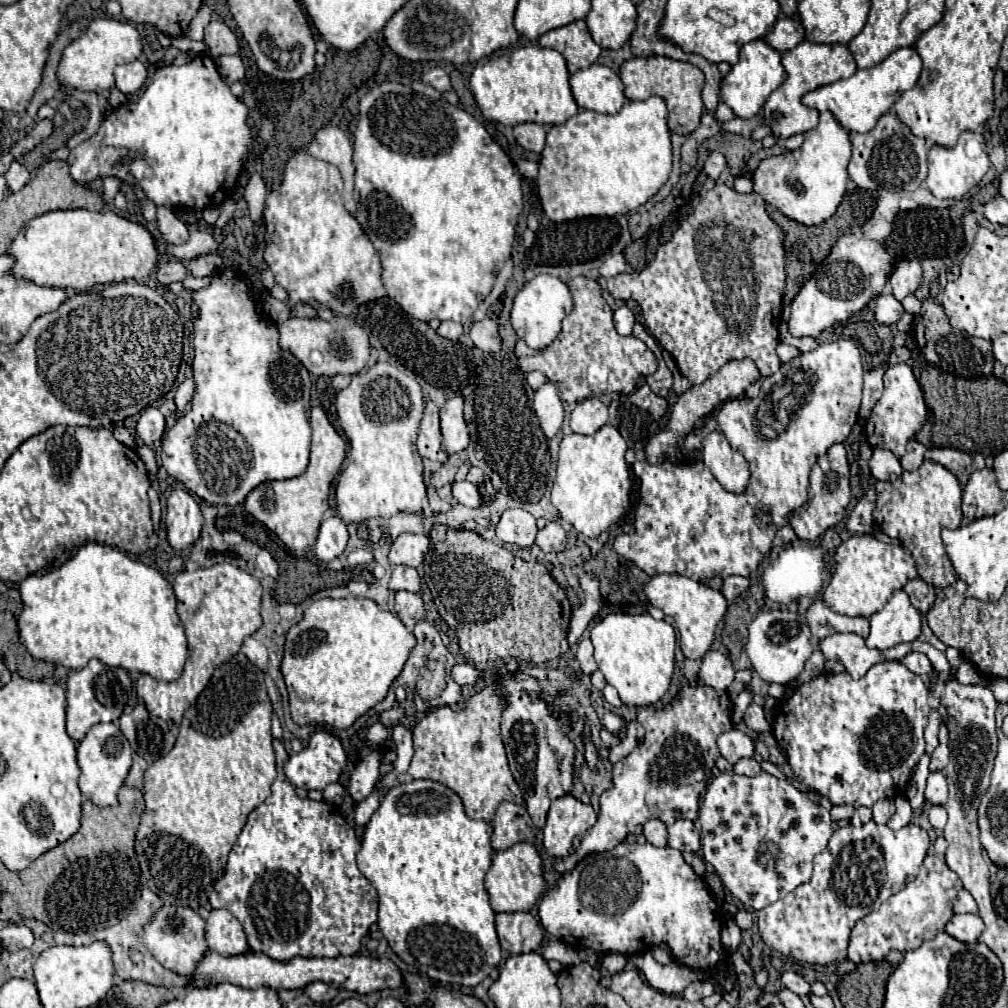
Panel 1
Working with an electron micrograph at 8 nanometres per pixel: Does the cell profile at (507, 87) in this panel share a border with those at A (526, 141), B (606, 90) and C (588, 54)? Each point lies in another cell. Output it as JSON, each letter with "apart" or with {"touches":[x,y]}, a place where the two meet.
{"A":{"touches":[533,122]},"B":{"touches":[572,92]},"C":{"touches":[559,52]}}

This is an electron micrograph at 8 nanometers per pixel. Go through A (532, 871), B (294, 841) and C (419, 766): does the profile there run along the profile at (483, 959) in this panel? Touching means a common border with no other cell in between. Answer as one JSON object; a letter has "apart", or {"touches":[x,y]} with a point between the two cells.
{"A":{"touches":[485,885]},"B":{"touches":[369,880]},"C":{"touches":[453,792]}}

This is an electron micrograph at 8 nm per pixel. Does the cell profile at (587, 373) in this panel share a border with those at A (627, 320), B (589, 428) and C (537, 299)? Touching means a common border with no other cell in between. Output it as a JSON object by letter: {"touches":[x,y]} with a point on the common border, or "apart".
{"A":{"touches":[617,330]},"B":{"touches":[587,398]},"C":{"touches":[563,319]}}

